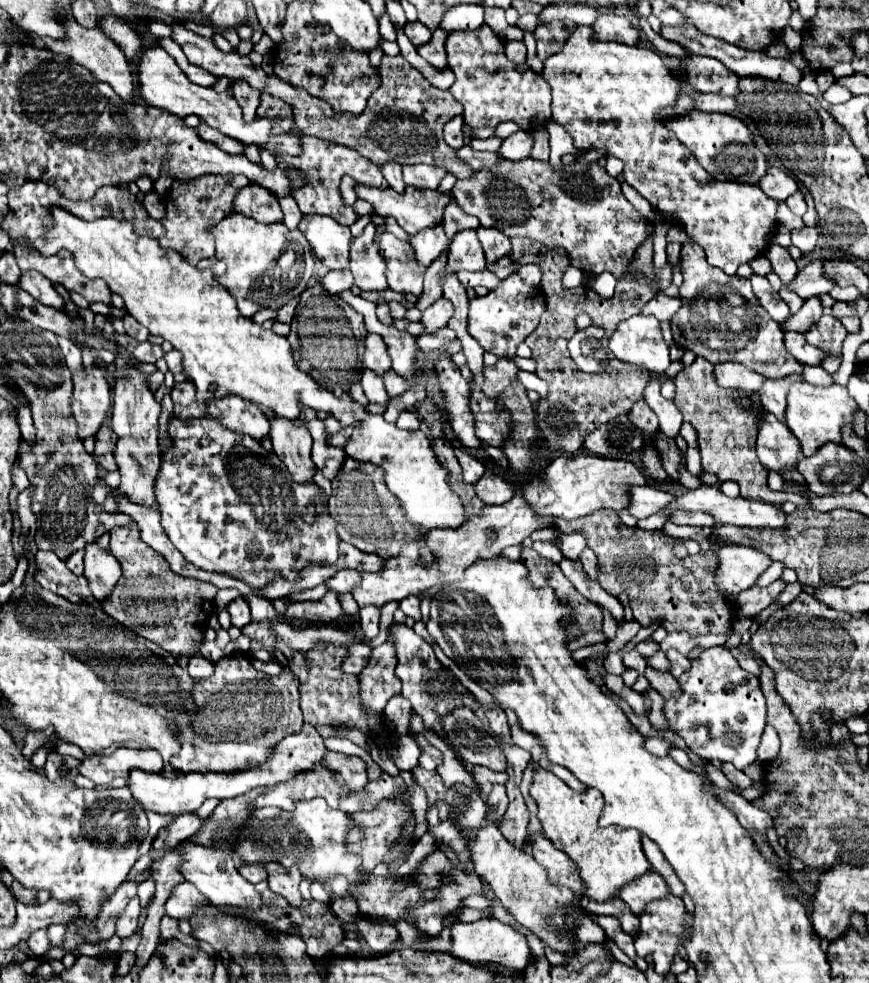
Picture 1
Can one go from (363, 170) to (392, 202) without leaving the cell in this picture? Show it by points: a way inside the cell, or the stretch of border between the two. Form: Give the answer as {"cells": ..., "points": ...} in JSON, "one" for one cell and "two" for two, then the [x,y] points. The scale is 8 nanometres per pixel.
{"cells":"two","points":[[357,183],[372,185],[376,188],[381,189],[389,187]]}

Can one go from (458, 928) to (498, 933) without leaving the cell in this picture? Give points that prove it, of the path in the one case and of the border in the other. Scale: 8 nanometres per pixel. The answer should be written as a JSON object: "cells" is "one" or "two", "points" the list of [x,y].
{"cells":"one","points":[[478,935]]}

